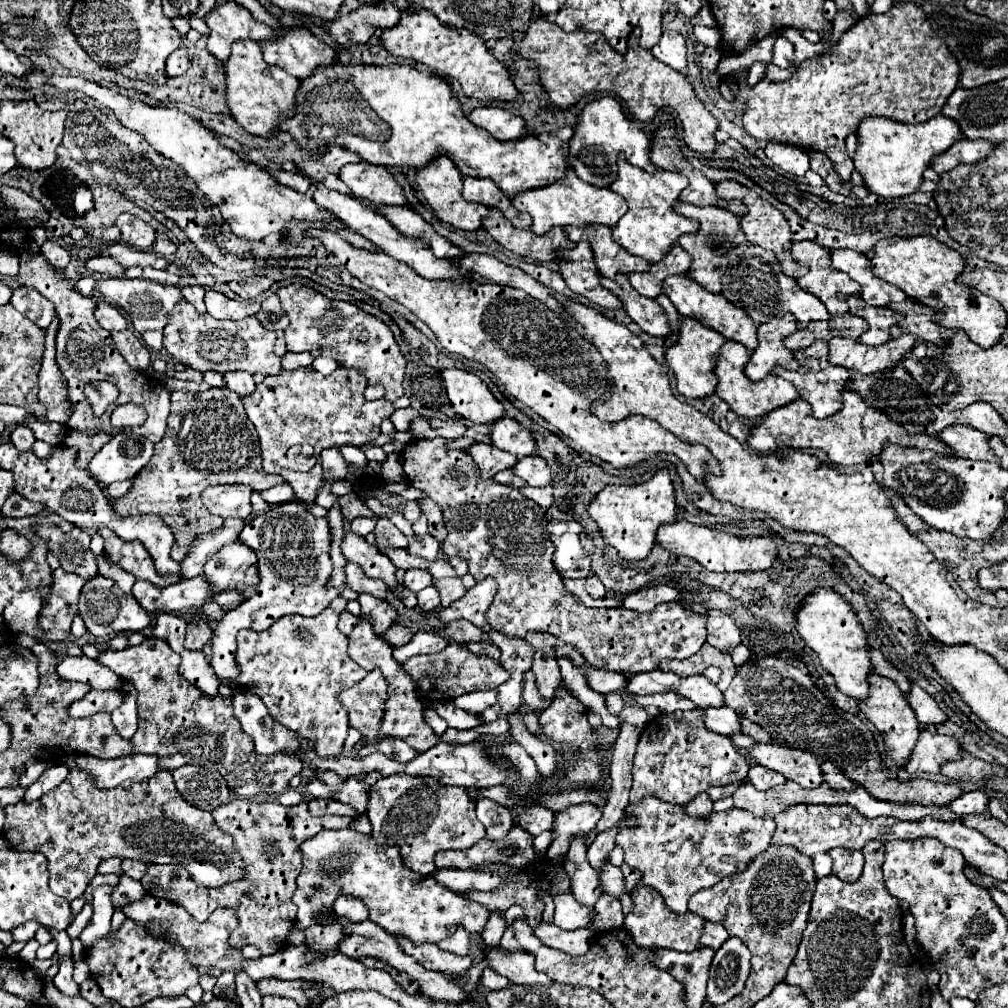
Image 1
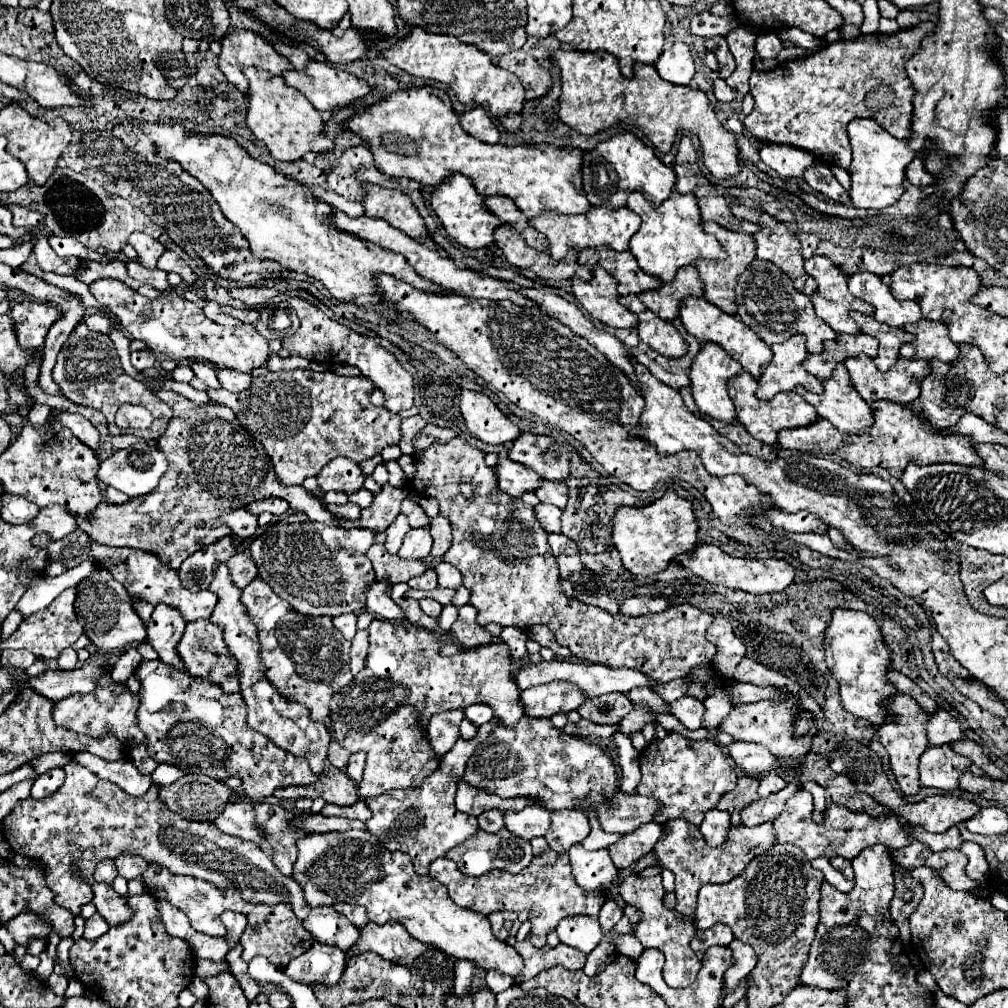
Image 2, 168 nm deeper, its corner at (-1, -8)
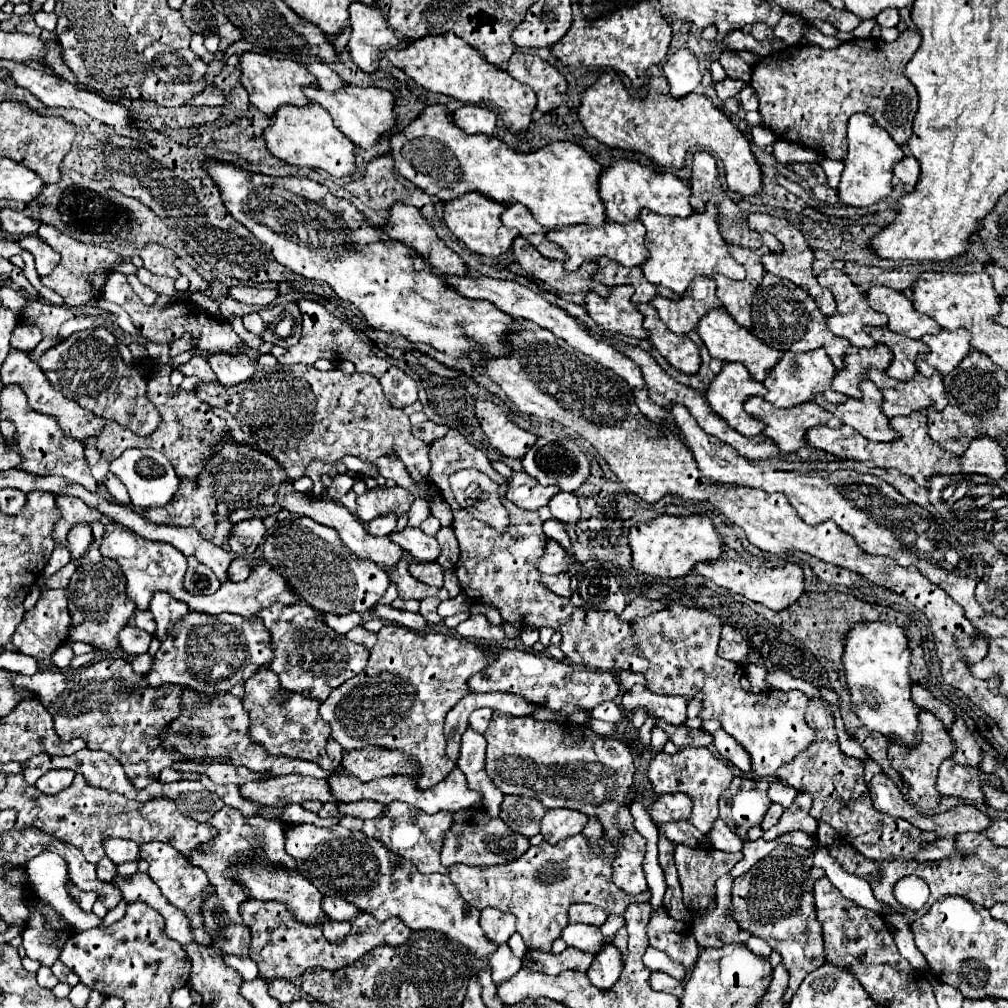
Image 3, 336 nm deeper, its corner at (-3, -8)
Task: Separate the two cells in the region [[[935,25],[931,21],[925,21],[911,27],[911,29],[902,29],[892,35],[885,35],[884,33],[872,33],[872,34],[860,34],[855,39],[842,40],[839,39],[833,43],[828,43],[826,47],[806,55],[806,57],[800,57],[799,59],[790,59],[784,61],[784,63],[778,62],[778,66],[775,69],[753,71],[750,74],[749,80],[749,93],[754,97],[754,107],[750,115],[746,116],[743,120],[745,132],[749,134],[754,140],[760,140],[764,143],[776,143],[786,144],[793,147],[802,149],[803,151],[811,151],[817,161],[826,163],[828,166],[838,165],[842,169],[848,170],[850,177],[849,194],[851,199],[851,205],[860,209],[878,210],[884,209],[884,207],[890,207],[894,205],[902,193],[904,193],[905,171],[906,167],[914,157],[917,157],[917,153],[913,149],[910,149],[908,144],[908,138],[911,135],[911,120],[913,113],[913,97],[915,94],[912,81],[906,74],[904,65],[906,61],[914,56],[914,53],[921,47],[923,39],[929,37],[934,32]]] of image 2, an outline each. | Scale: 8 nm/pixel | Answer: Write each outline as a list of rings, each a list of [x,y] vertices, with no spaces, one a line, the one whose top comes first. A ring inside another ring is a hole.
[[[925,21],[916,25],[916,27],[911,27],[911,29],[902,29],[892,35],[885,35],[884,33],[872,33],[872,34],[860,34],[855,39],[842,40],[839,39],[833,43],[828,43],[826,47],[806,55],[806,57],[800,57],[799,59],[790,59],[789,61],[784,61],[784,63],[778,62],[778,66],[775,69],[753,71],[750,74],[749,80],[749,93],[754,97],[754,107],[750,115],[746,116],[743,120],[745,132],[749,134],[754,140],[760,140],[764,143],[776,143],[776,144],[786,144],[793,147],[802,149],[803,151],[811,151],[817,161],[826,163],[828,166],[838,165],[842,169],[848,170],[852,160],[852,150],[850,148],[849,137],[847,135],[847,124],[851,119],[855,118],[870,118],[875,119],[880,126],[882,126],[890,135],[896,137],[896,139],[908,139],[911,135],[911,120],[913,113],[913,97],[915,94],[912,81],[906,74],[904,65],[906,61],[914,56],[914,53],[918,51],[921,47],[923,39],[929,37],[934,32],[935,25],[931,21]]]
[[[855,118],[847,124],[847,135],[852,150],[848,167],[851,205],[860,209],[878,210],[894,205],[904,193],[906,167],[917,153],[910,149],[908,139],[896,139],[875,119]]]

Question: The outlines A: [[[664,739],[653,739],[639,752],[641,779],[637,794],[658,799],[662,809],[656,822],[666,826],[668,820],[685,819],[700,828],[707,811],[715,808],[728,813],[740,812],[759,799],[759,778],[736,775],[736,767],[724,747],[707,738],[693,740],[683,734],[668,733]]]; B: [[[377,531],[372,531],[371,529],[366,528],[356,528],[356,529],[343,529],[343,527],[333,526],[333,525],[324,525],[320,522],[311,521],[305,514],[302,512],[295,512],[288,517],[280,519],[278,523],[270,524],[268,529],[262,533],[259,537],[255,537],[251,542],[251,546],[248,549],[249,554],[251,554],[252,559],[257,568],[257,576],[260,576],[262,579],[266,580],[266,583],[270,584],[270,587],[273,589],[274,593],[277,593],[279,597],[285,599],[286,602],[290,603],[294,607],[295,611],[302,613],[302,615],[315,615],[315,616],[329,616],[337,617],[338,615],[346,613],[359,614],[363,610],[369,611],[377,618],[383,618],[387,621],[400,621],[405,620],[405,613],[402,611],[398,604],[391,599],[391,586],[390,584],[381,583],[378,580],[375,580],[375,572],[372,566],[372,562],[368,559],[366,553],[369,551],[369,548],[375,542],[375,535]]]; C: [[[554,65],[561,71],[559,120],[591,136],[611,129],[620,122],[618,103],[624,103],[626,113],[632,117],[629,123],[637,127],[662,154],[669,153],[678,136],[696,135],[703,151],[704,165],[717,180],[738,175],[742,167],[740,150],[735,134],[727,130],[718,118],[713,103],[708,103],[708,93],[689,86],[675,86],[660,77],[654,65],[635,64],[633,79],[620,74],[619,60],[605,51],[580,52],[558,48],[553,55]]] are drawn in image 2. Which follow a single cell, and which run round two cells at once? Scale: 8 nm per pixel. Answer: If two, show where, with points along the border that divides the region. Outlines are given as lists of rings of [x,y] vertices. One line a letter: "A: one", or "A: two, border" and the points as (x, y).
A: two, border (738, 777), (731, 789), (719, 800), (717, 807)
B: two, border (375, 580), (366, 592), (365, 609)
C: one

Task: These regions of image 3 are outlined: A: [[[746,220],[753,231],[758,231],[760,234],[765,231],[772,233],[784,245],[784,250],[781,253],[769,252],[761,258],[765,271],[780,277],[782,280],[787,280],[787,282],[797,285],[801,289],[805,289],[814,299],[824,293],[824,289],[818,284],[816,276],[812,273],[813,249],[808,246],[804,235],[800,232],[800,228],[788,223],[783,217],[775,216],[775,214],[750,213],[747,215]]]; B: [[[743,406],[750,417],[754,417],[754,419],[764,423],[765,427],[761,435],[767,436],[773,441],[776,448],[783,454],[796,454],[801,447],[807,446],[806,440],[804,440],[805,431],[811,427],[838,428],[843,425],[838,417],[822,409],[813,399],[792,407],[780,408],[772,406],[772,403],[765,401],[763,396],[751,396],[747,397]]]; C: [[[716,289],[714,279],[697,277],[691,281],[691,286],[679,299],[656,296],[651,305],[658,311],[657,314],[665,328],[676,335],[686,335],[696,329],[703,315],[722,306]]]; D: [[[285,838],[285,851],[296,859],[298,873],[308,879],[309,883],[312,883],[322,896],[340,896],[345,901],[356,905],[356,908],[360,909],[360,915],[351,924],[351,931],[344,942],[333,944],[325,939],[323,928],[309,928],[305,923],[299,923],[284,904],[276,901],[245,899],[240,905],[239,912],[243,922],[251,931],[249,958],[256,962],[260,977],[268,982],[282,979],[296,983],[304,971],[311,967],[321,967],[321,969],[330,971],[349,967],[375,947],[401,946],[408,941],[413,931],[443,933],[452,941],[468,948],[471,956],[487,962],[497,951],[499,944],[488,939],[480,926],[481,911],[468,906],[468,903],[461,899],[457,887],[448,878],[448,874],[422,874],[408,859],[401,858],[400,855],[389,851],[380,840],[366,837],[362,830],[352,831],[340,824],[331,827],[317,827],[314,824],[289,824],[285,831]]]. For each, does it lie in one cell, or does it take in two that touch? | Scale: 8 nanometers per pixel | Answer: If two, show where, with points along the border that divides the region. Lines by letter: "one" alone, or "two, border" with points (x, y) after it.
A: one
B: one
C: one
D: two, border (360, 912), (367, 912), (380, 921), (397, 916), (413, 930)

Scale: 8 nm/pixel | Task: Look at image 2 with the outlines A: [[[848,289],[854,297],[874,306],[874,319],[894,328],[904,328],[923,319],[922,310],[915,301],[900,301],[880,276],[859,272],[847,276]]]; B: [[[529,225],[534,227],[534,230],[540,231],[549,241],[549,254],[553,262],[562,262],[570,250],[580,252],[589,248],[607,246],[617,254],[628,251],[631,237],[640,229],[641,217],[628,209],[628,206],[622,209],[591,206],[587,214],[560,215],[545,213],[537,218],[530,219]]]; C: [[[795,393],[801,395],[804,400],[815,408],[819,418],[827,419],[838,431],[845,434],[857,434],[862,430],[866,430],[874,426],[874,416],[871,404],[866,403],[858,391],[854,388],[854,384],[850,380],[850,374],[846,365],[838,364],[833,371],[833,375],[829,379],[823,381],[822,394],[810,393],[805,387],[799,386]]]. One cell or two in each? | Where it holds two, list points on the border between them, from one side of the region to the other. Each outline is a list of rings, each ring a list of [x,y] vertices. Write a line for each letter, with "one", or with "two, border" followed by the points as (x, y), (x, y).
A: one
B: one
C: one

